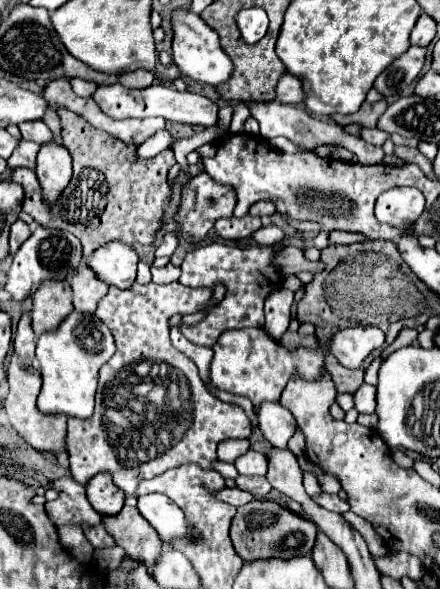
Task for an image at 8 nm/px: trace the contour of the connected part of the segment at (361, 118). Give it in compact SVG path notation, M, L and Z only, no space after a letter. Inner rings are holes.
M386 99L376 101L376 103L364 101L362 107L356 113L352 113L352 115L340 115L340 113L336 113L336 115L330 115L330 119L334 123L342 125L342 127L344 125L352 125L352 123L358 123L362 127L376 127L376 123L378 123L380 115L386 111L386 107L388 107L388 101Z

